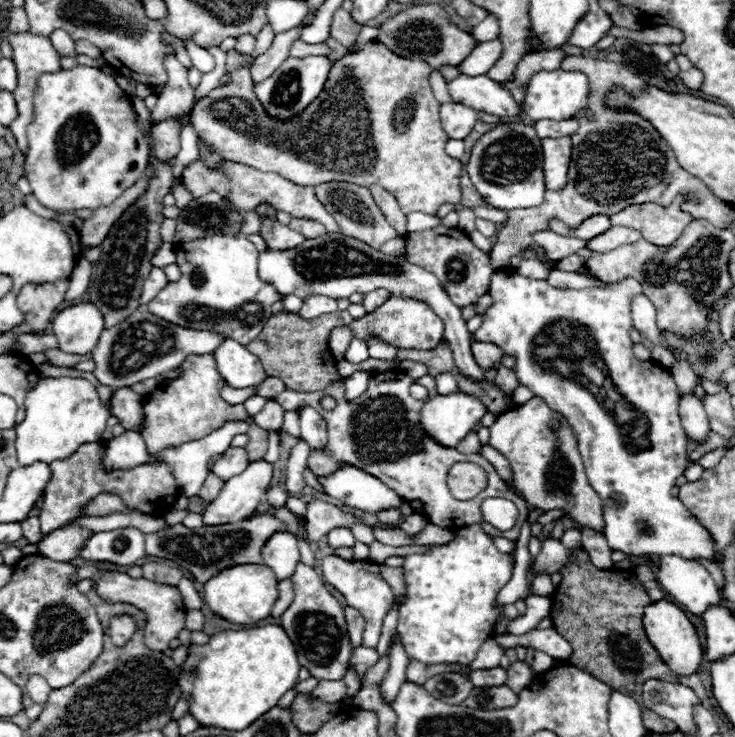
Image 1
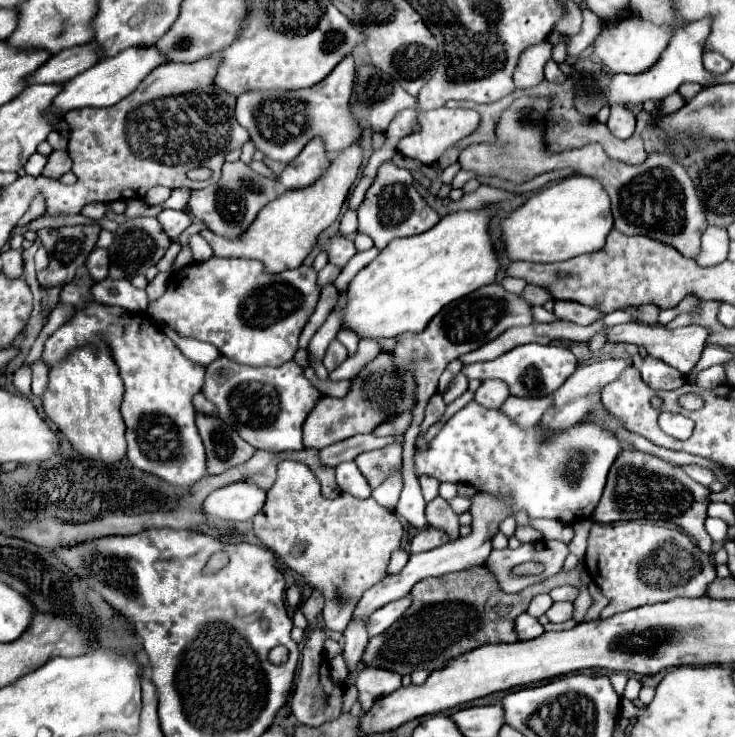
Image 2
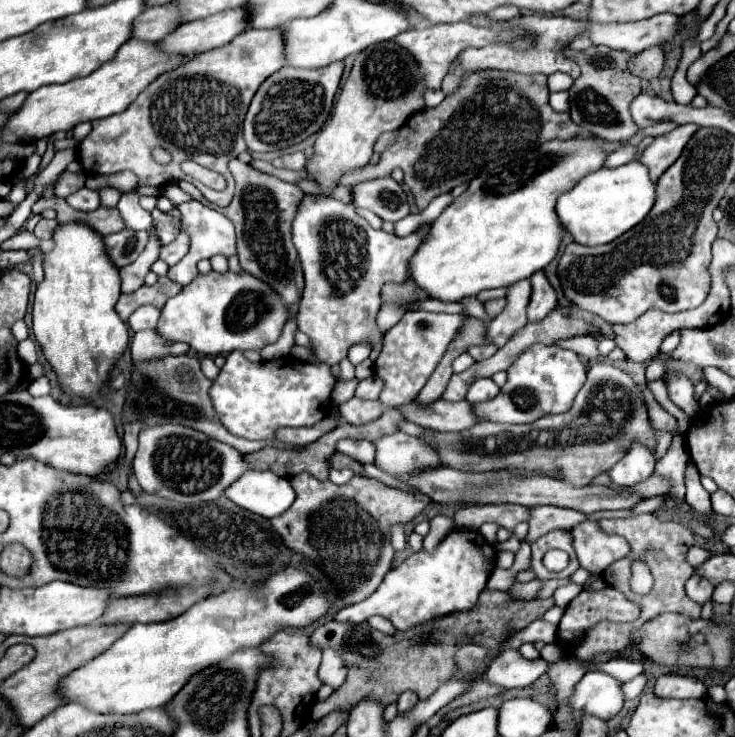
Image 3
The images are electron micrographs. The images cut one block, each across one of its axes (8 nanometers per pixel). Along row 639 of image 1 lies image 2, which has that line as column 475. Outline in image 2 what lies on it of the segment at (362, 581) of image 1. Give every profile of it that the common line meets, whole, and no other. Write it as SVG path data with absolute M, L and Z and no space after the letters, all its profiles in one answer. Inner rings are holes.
M522 344L514 350L498 356L496 360L468 364L468 366L462 368L462 372L464 372L464 376L468 376L468 380L472 380L472 378L478 378L478 380L488 380L488 378L504 380L510 388L510 394L536 398L536 396L552 394L568 376L572 376L576 366L578 366L576 356L564 346L556 346L556 344L548 344L548 346Z

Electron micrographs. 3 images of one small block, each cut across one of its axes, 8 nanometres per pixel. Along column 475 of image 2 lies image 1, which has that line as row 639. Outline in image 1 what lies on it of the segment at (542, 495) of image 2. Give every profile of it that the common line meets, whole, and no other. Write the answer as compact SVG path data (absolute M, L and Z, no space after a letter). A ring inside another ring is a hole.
M478 524L462 528L452 542L436 546L428 554L406 556L402 568L406 570L408 598L400 600L398 634L408 658L426 666L470 666L480 644L494 632L496 616L502 610L502 606L494 606L494 592L512 578L512 566L510 556L498 552Z

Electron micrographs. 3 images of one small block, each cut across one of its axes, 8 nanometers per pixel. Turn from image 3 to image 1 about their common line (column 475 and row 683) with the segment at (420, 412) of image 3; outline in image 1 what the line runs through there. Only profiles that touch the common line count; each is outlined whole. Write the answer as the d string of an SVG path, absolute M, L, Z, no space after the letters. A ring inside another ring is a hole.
M410 660L408 662L408 668L406 668L406 680L408 682L414 682L418 686L424 686L424 682L432 676L436 676L438 672L444 672L444 668L450 668L450 670L462 670L462 672L468 672L470 668L462 668L462 666L424 666L416 660Z

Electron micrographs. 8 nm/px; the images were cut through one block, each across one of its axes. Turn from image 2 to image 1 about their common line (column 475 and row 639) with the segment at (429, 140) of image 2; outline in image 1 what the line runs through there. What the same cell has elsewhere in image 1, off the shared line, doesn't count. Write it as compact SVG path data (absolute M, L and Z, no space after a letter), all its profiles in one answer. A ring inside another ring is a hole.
M122 614L122 616L116 616L110 620L110 628L108 628L108 634L114 642L114 646L126 646L126 642L134 636L136 632L136 620L128 614Z

